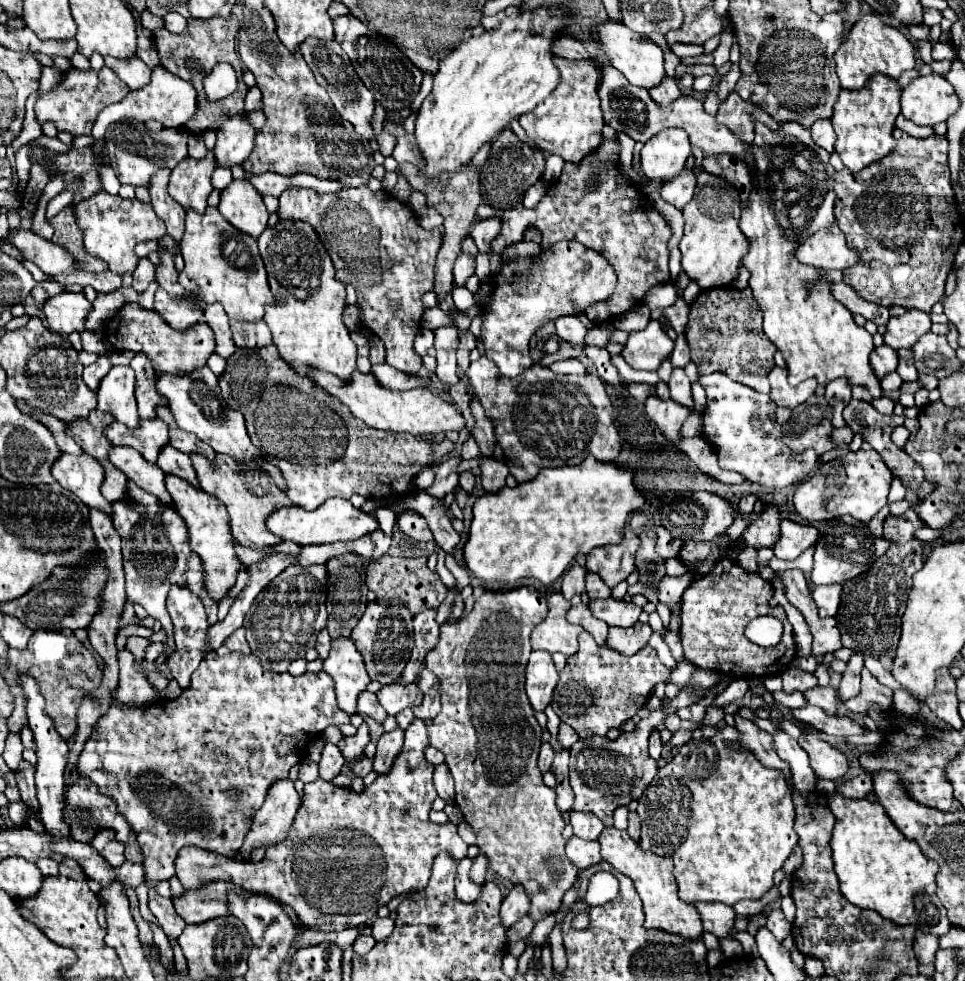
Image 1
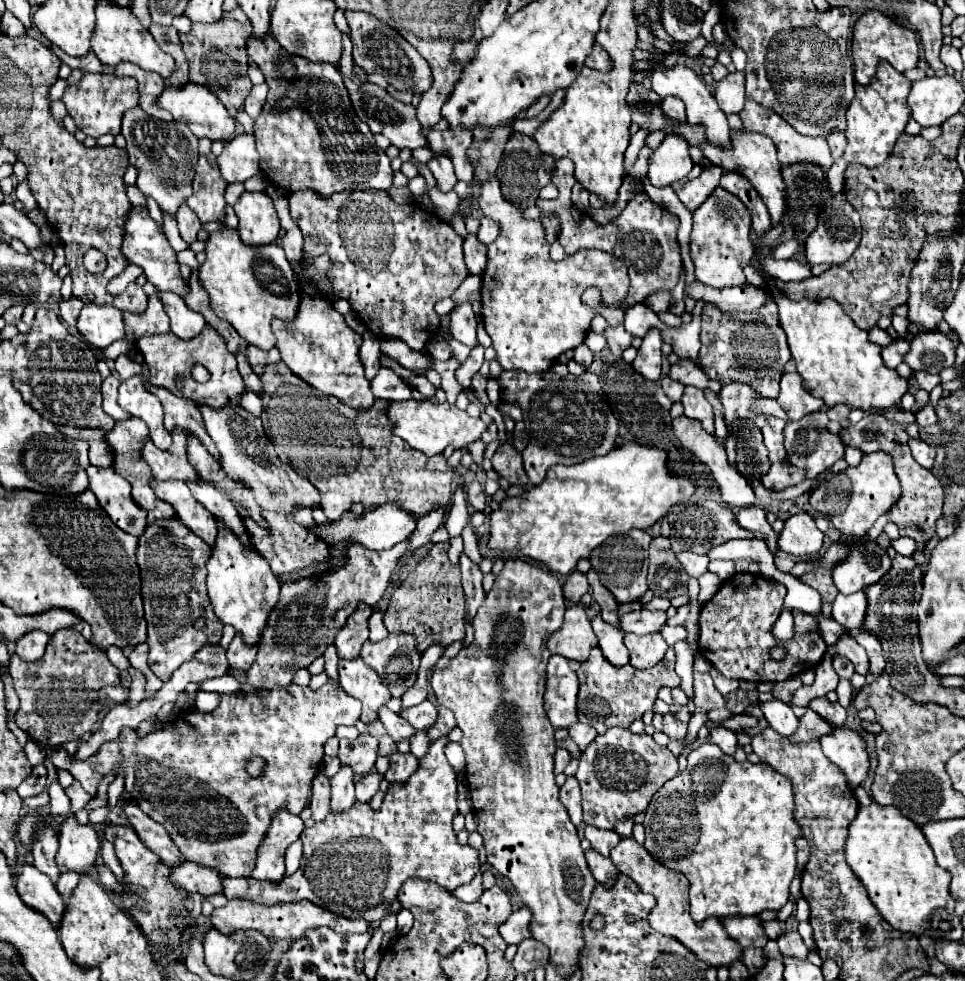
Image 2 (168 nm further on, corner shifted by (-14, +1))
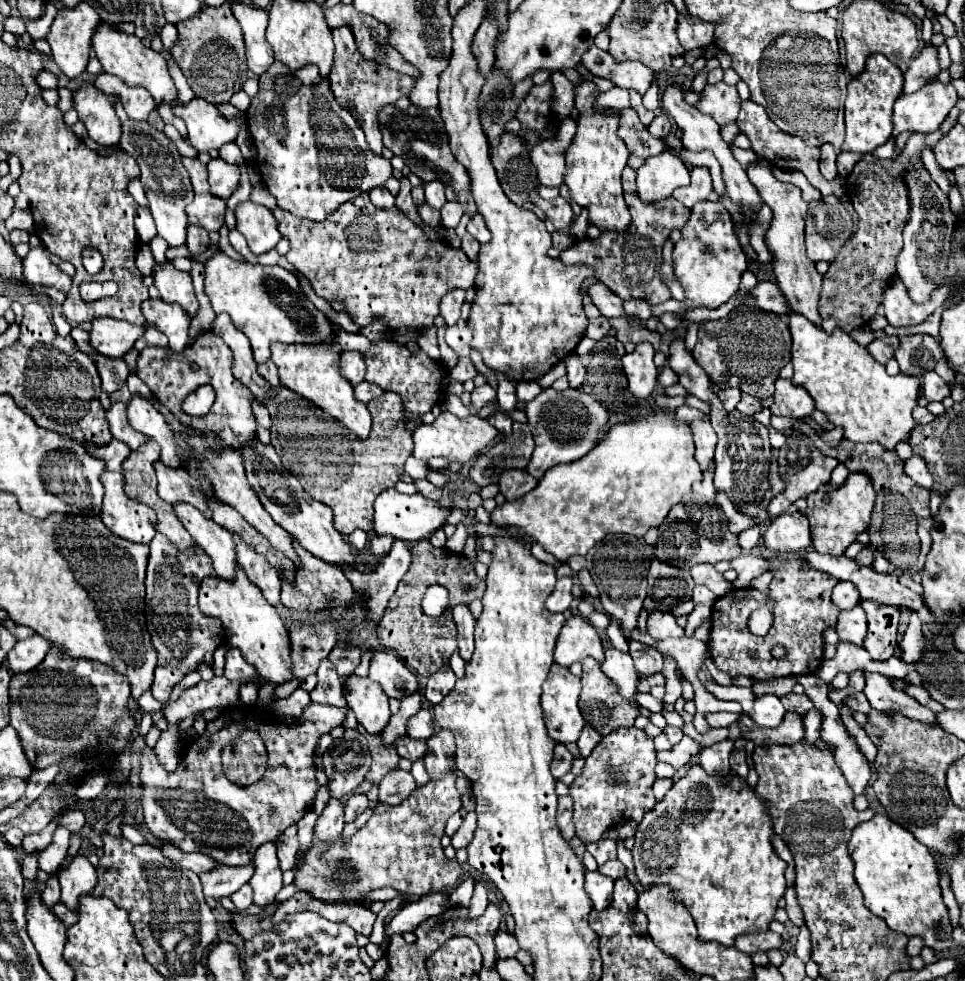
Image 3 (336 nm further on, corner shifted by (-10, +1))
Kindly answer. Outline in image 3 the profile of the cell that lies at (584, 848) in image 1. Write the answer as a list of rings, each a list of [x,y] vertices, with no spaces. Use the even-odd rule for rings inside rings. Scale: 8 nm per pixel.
[[[586,872],[586,892],[592,898],[592,908],[604,910],[612,902],[614,880],[604,878],[604,874],[600,872]]]

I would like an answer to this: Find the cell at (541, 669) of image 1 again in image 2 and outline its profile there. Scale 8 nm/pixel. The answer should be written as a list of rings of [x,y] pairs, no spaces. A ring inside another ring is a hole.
[[[550,656],[546,668],[546,694],[544,710],[554,728],[568,728],[578,720],[576,716],[578,678],[562,656]]]

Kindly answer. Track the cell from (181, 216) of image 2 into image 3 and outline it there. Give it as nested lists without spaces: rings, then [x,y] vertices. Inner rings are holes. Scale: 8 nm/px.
[[[188,226],[188,238],[186,238],[186,246],[192,254],[202,254],[210,244],[210,236],[206,230],[200,230],[200,226]]]

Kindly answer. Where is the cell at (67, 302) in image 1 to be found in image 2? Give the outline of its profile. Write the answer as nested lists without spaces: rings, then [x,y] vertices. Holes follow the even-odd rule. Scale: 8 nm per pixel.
[[[94,302],[84,304],[76,328],[80,336],[98,348],[106,348],[112,342],[124,338],[124,324],[122,324],[122,312],[114,306],[100,306]]]

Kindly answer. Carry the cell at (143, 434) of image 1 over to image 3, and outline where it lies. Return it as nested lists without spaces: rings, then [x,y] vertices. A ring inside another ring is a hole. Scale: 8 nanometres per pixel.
[[[156,462],[156,474],[158,474],[158,496],[168,504],[186,502],[198,508],[206,518],[212,516],[208,510],[208,498],[202,490],[202,482],[192,476],[186,468],[184,470],[172,470],[164,466],[162,462]]]

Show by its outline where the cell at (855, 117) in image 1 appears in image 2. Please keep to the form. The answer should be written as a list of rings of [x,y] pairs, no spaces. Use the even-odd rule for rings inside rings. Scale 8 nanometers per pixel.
[[[882,62],[878,66],[876,78],[868,86],[856,84],[856,96],[850,102],[846,112],[848,146],[846,146],[844,158],[848,164],[858,162],[862,166],[874,168],[888,160],[896,144],[896,138],[900,136],[900,132],[904,132],[910,120],[910,110],[906,104],[910,88],[912,88],[912,82],[902,72],[894,70],[888,62]]]

